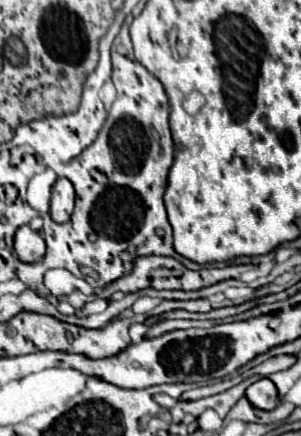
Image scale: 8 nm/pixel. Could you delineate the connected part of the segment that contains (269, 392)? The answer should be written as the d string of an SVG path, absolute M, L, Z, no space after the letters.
M260 378L258 382L250 384L246 388L246 398L250 400L252 406L256 406L260 410L272 410L278 404L276 386L268 378Z

